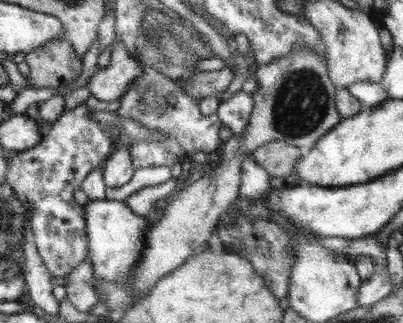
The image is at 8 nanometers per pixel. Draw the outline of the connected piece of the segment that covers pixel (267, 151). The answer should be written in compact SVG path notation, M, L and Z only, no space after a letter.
M271 141L257 147L253 153L253 160L269 172L275 181L285 178L295 171L296 162L303 157L297 147L288 145L285 141Z

